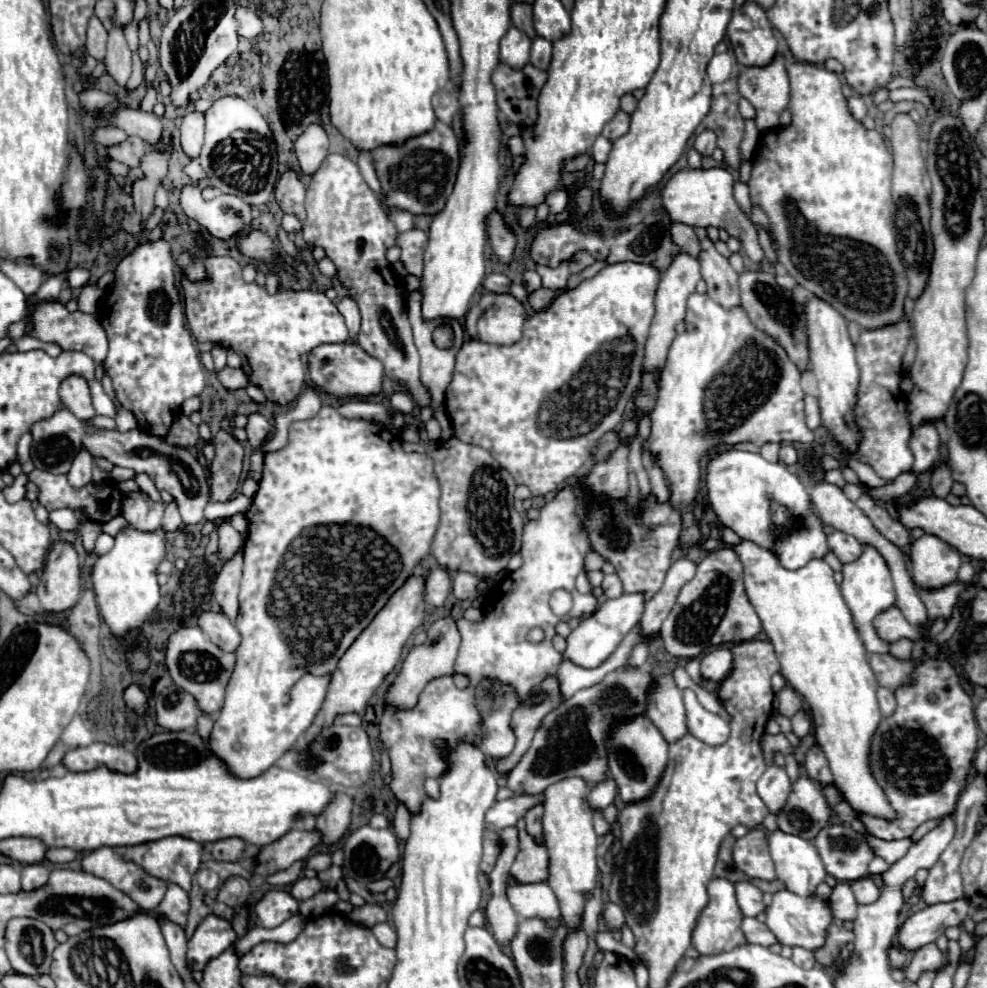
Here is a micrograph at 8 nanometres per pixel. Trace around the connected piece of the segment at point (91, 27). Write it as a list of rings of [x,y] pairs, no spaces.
[[[96,15],[88,21],[88,33],[86,33],[86,53],[92,55],[96,61],[104,61],[106,55],[106,29],[100,23]]]

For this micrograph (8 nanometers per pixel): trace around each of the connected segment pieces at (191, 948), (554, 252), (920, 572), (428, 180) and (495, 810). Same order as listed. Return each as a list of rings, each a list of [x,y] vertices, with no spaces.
[[[208,915],[188,941],[188,967],[202,971],[210,959],[226,951],[236,939],[238,935],[228,919]]]
[[[570,223],[538,229],[530,247],[530,257],[538,265],[558,267],[562,261],[570,261],[570,257],[580,249],[586,249],[596,259],[608,257],[608,249],[604,249],[604,239],[600,235],[582,233]]]
[[[926,533],[924,537],[916,539],[908,557],[912,579],[920,589],[928,591],[956,583],[962,557],[954,547],[950,547],[936,535]]]
[[[436,121],[436,127],[420,137],[408,139],[402,145],[386,145],[372,151],[376,159],[376,175],[386,195],[386,205],[410,211],[414,215],[436,215],[444,209],[452,193],[460,155],[458,139],[452,127]]]
[[[514,795],[504,801],[496,801],[486,813],[486,823],[502,831],[504,827],[516,825],[528,811],[528,807],[536,807],[536,803],[544,803],[542,795]]]

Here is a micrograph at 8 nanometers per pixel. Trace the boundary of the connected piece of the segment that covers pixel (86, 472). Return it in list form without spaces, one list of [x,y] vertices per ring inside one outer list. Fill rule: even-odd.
[[[78,451],[76,459],[72,461],[72,467],[68,471],[68,481],[72,487],[82,487],[90,483],[94,469],[94,457],[88,455],[88,451]]]

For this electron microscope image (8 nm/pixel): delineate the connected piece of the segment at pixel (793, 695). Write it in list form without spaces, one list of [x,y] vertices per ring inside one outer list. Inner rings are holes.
[[[788,685],[778,693],[778,699],[780,699],[778,711],[780,711],[784,717],[792,717],[796,711],[802,709],[802,699],[800,699],[800,695],[798,695],[792,687],[788,687]]]

